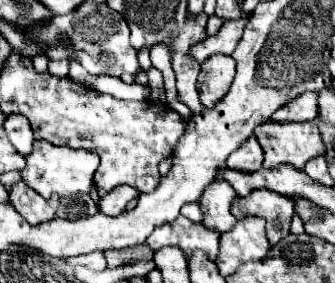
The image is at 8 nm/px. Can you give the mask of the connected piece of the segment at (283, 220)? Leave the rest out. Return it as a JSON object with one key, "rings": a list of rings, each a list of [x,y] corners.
{"rings":[[[257,189],[257,191],[249,193],[247,197],[235,197],[231,213],[237,219],[245,219],[245,217],[251,217],[251,215],[253,217],[265,217],[267,219],[269,243],[275,245],[279,239],[283,239],[289,233],[289,223],[291,223],[291,217],[295,213],[295,205],[293,205],[293,201],[289,197],[281,197],[279,193],[269,193],[269,189]]]}

